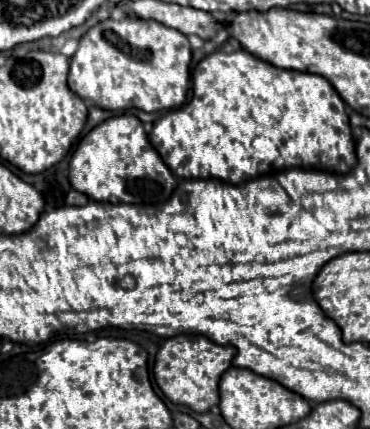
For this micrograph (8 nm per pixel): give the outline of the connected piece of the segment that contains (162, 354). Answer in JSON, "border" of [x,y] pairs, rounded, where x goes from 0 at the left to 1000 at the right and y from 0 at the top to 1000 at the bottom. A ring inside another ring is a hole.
{"border":[[[468,783],[446,793],[419,830],[414,876],[435,914],[468,937],[489,946],[511,946],[527,960],[559,960],[581,942],[592,942],[592,881],[624,853],[635,830],[630,807],[592,807],[554,783]]]}

